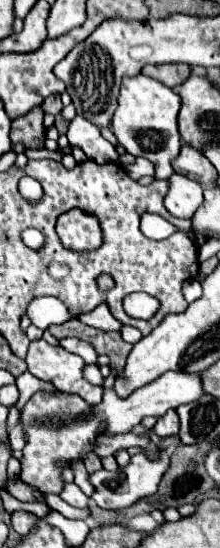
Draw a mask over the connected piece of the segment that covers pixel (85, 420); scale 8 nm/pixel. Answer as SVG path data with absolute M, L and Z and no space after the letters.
M167 372L157 378L149 386L135 390L129 398L119 398L113 386L103 388L103 402L97 406L89 406L81 396L67 392L35 392L29 402L21 410L21 426L25 432L25 448L21 456L21 474L19 478L39 490L41 494L61 494L63 480L63 464L71 460L85 458L97 442L97 436L107 434L125 434L131 432L133 426L141 424L145 416L163 416L167 410L173 410L181 404L195 402L201 398L201 380L199 374L185 372Z

